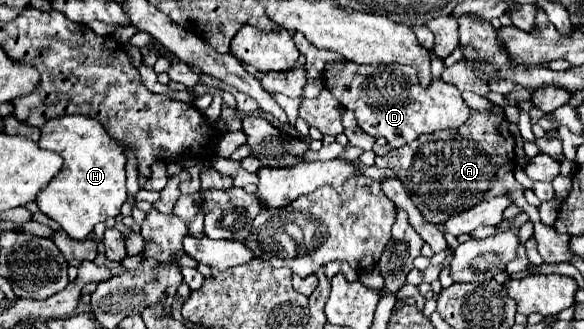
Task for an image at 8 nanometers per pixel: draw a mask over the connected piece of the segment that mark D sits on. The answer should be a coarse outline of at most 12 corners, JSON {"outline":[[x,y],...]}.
{"outline":[[327,66],[357,126],[401,148],[457,130],[453,84],[411,86],[411,66]]}

